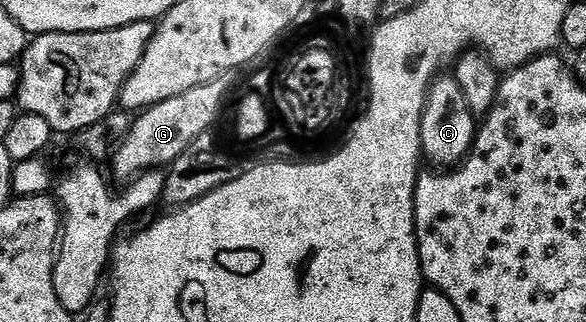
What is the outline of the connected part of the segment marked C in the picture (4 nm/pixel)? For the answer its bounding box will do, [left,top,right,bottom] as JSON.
[420,76,479,168]

